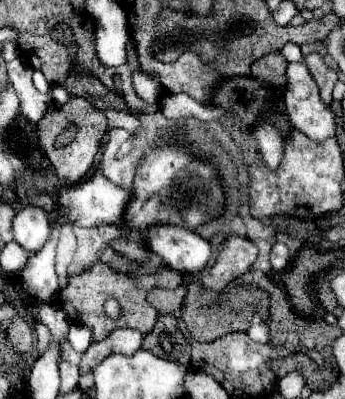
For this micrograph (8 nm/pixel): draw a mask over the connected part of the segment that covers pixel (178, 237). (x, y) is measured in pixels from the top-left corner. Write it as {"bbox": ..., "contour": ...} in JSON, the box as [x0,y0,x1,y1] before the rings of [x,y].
{"bbox":[143,224,213,274],"contour":[[[171,224],[151,226],[143,234],[143,242],[155,254],[159,254],[165,260],[165,264],[183,274],[203,270],[213,256],[211,244],[207,240],[203,240],[199,234],[191,230],[183,230]]]}

